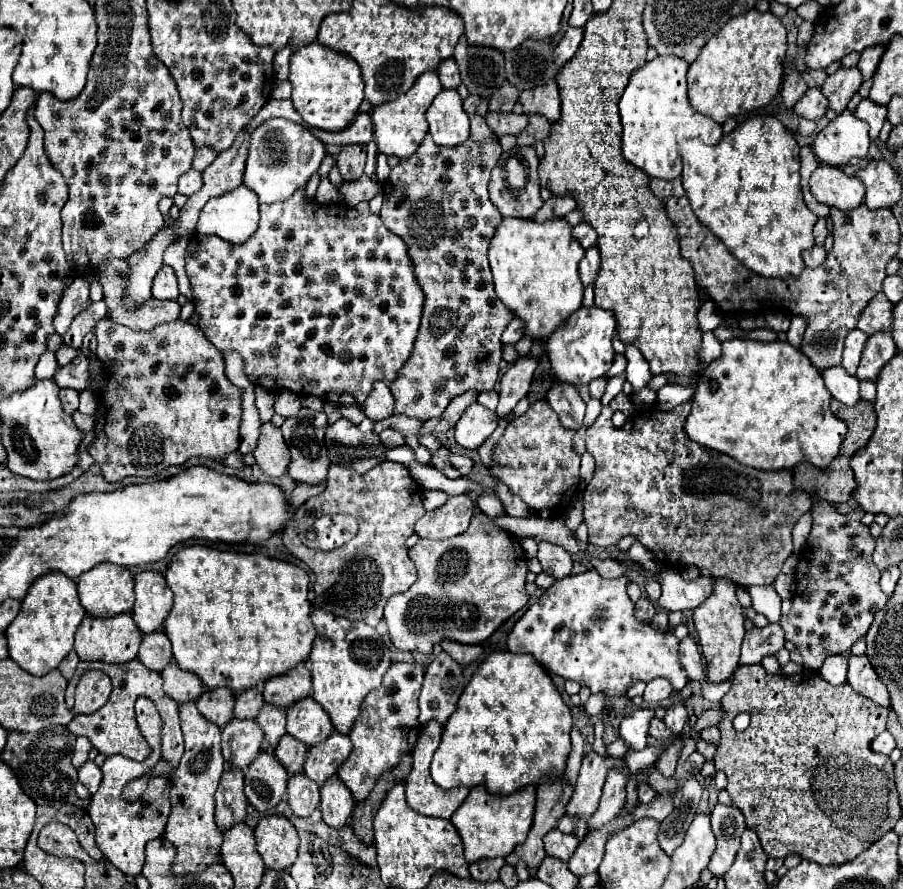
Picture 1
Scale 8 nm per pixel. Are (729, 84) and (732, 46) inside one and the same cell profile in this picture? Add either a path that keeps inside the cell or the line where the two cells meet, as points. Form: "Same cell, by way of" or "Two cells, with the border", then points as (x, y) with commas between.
Same cell, by way of (731, 65)

